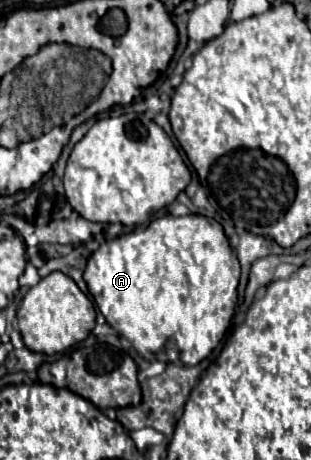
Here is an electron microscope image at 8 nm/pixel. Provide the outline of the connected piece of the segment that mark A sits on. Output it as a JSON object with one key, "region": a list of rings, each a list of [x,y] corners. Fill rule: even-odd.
{"region":[[[165,215],[149,223],[147,229],[119,235],[103,243],[87,261],[85,283],[107,323],[127,337],[147,361],[197,365],[223,339],[237,305],[239,261],[223,227],[203,215]]]}

